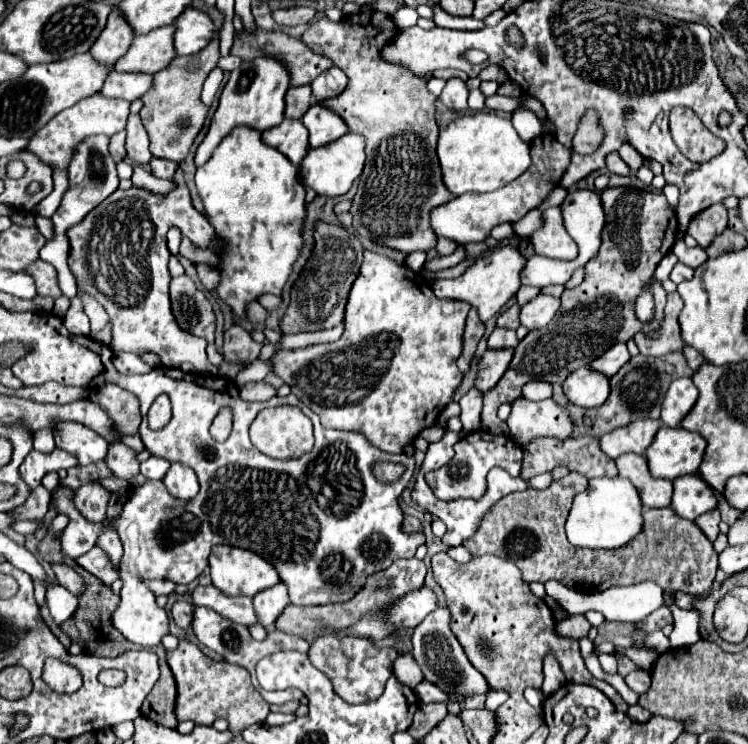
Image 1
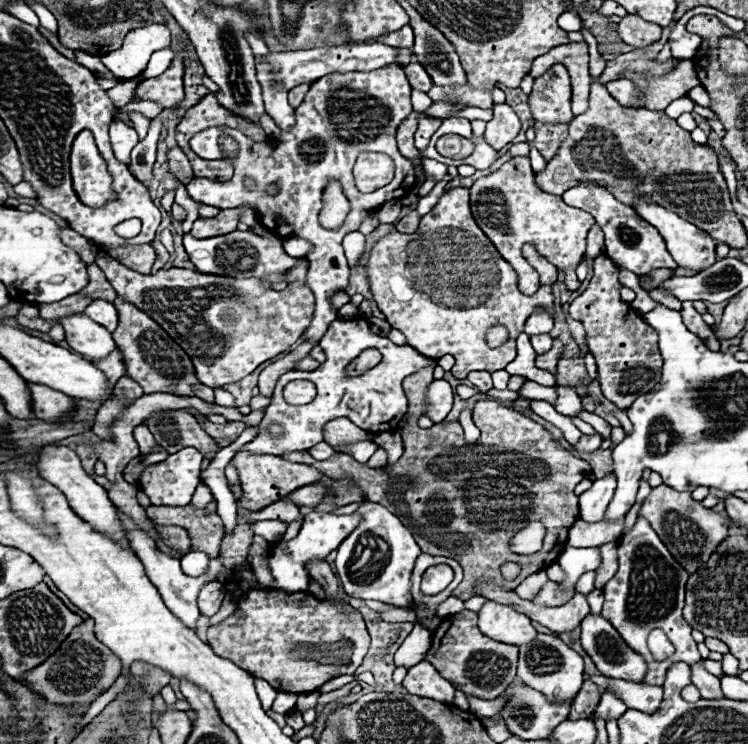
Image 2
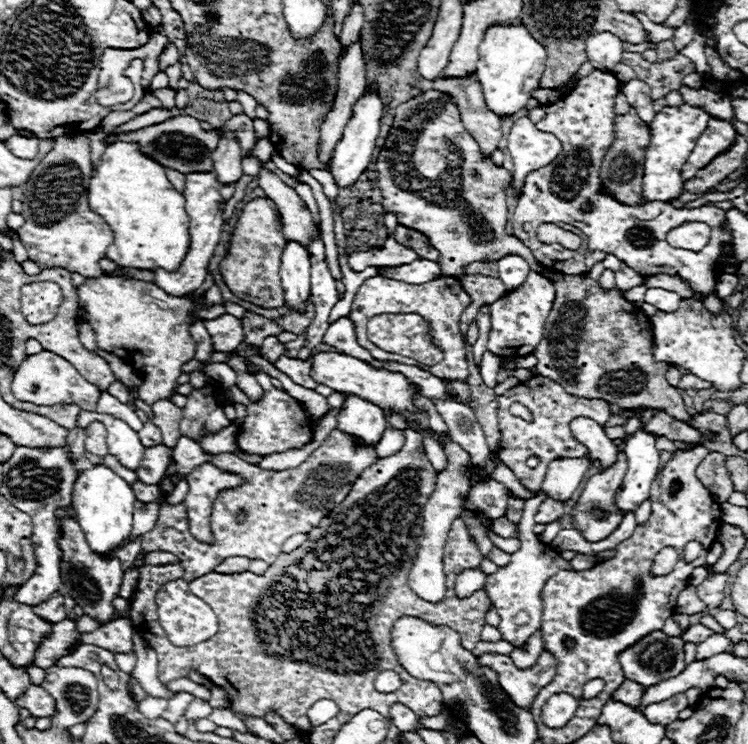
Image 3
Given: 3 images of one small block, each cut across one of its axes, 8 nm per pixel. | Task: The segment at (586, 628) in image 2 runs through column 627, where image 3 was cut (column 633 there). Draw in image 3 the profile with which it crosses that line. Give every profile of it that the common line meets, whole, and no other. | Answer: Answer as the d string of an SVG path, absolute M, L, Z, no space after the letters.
M662 630L650 632L648 636L640 638L636 644L632 644L626 650L622 650L618 654L618 658L620 658L620 666L622 666L622 672L624 672L624 678L634 680L634 682L642 684L644 688L648 684L656 684L660 680L666 680L668 676L676 676L676 672L682 672L686 668L682 638L680 636L666 636Z

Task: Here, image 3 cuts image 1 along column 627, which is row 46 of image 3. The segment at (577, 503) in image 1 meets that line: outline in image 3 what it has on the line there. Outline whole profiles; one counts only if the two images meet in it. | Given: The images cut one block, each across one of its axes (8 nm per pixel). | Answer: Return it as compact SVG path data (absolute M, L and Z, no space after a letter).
M524 24L488 26L486 36L480 44L480 60L476 64L476 74L482 84L488 108L500 116L522 110L530 98L530 92L538 88L540 76L544 72L544 60L544 46L538 40L534 40L534 36L528 32Z

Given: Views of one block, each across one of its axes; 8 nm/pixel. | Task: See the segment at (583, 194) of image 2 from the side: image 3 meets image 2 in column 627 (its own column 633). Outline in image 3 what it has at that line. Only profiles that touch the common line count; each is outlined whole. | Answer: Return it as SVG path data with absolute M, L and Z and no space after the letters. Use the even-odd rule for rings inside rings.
M594 70L592 74L582 78L564 100L558 100L556 104L548 106L548 114L536 124L536 128L540 128L542 132L552 132L562 142L562 152L548 166L538 168L536 172L530 172L526 176L524 192L518 200L512 218L514 236L532 250L534 258L542 266L554 268L564 274L586 274L606 254L614 254L642 276L680 276L688 280L696 292L716 292L714 274L722 270L720 242L732 242L730 230L720 230L720 224L726 220L724 210L714 206L700 206L688 210L674 208L668 202L646 202L626 206L620 204L612 194L600 192L602 158L614 140L612 124L616 116L614 98L618 94L618 86L620 80L612 76L612 72ZM582 204L590 204L590 212L582 212ZM546 222L578 234L584 240L584 246L580 246L578 250L566 250L562 246L540 242L536 236L536 228ZM682 222L708 224L712 230L708 246L704 246L700 252L668 246L668 230L680 226Z

